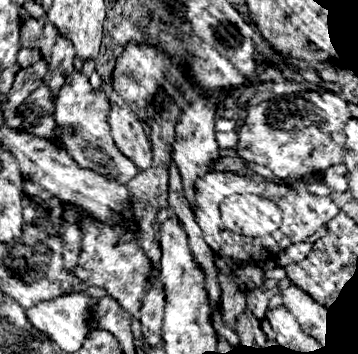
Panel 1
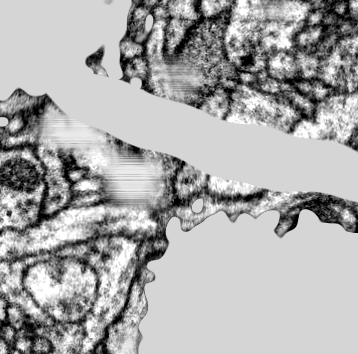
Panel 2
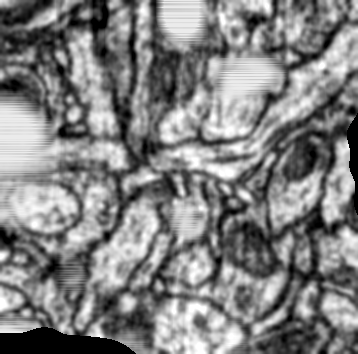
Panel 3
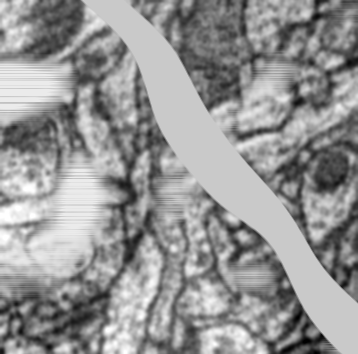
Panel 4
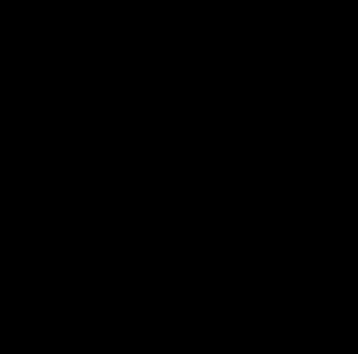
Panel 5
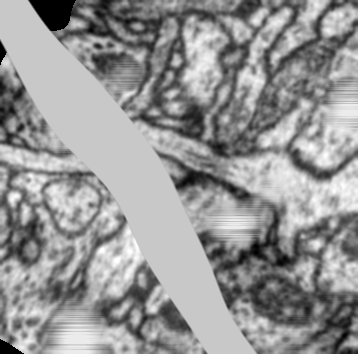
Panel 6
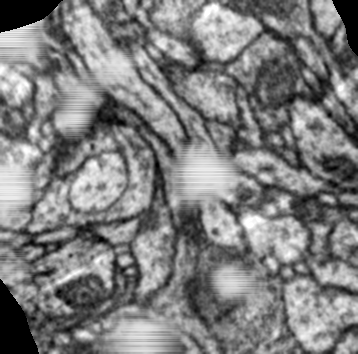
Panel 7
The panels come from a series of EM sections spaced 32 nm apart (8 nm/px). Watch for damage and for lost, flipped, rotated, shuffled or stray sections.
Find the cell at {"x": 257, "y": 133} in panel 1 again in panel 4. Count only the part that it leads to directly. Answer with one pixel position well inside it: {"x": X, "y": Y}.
{"x": 23, "y": 159}

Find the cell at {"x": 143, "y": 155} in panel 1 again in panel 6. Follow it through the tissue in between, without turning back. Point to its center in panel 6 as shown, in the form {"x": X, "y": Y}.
{"x": 285, "y": 131}

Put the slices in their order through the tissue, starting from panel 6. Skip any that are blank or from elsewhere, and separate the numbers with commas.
6, 2, 3, 4, 7, 1

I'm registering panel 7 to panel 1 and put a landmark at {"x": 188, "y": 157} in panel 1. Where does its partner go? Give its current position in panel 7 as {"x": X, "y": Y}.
{"x": 158, "y": 226}

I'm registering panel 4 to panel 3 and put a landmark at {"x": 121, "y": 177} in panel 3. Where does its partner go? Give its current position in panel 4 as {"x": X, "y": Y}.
{"x": 126, "y": 209}

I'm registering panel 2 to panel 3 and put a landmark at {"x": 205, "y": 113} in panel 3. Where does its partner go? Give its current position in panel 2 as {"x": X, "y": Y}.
{"x": 226, "y": 109}

